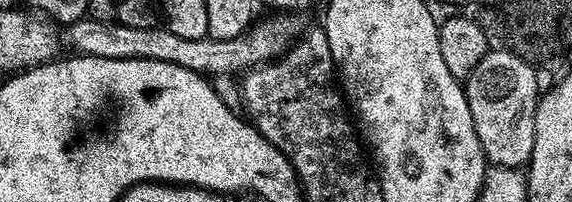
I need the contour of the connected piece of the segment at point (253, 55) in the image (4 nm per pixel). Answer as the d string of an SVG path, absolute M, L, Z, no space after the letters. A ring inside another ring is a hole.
M282 16L280 20L270 18L267 22L259 21L251 25L246 33L237 38L211 38L200 40L184 40L184 36L176 36L176 32L163 28L161 25L152 28L128 28L119 22L97 22L84 17L79 22L71 22L65 27L64 42L71 46L73 53L88 58L151 58L164 60L170 64L180 64L192 72L203 76L210 74L234 74L245 72L263 62L273 62L275 58L286 53L295 41L293 17Z

